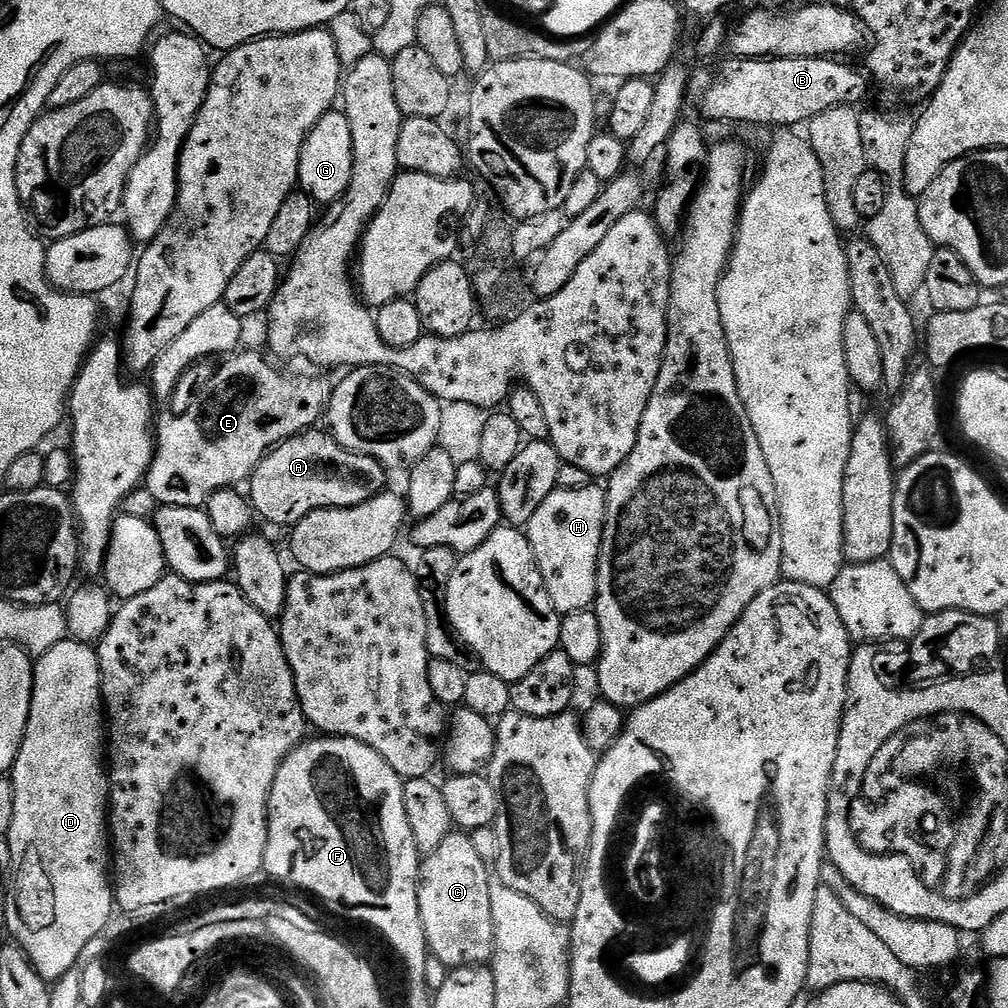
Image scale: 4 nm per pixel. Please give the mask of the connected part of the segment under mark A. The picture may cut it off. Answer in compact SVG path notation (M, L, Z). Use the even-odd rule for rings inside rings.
M309 430L283 440L252 471L250 503L255 515L272 524L294 526L319 508L358 506L385 491L386 469L374 458L343 448L327 431Z

